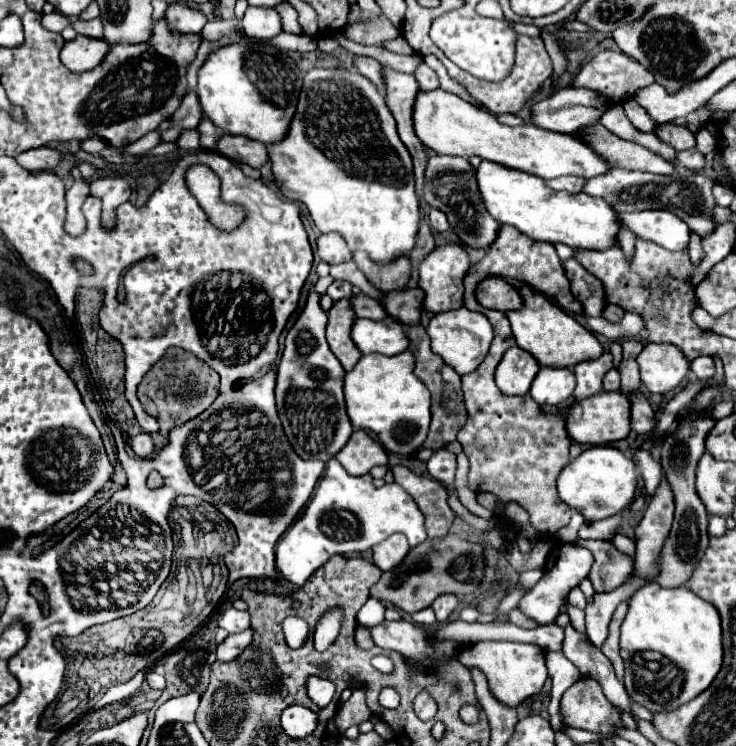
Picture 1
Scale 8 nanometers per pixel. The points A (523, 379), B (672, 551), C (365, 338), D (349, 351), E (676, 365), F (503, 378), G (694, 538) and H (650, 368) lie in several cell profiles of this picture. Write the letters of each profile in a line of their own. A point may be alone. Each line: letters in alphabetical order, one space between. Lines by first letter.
A F
B G
C
D
E H

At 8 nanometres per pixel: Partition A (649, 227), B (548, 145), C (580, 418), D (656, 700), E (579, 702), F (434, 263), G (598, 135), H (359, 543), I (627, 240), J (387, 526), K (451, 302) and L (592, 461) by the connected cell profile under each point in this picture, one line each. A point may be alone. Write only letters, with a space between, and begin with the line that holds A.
A
B
C
D
E
F K
G
H J
I
L

